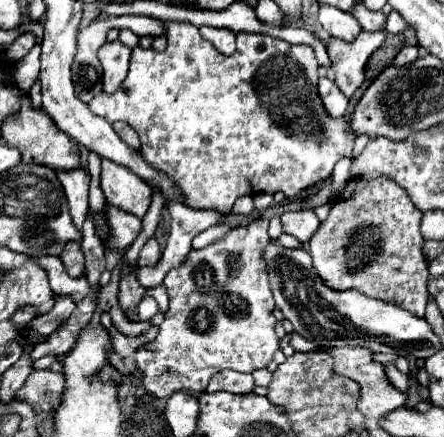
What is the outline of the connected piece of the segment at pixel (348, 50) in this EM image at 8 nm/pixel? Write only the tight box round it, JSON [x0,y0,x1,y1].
[327,29,387,97]

